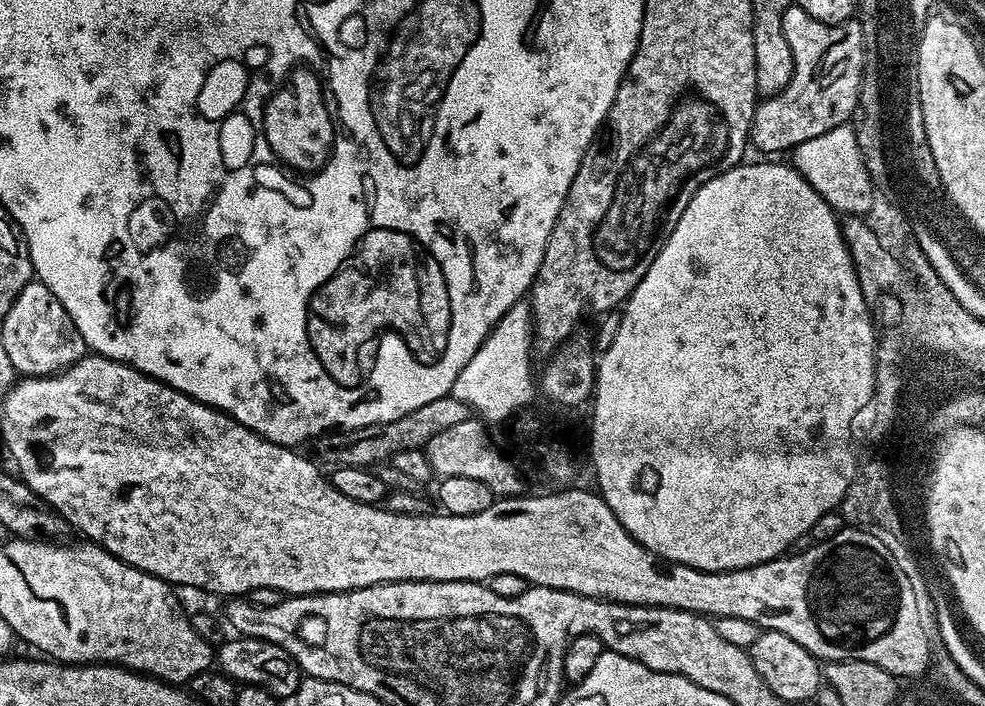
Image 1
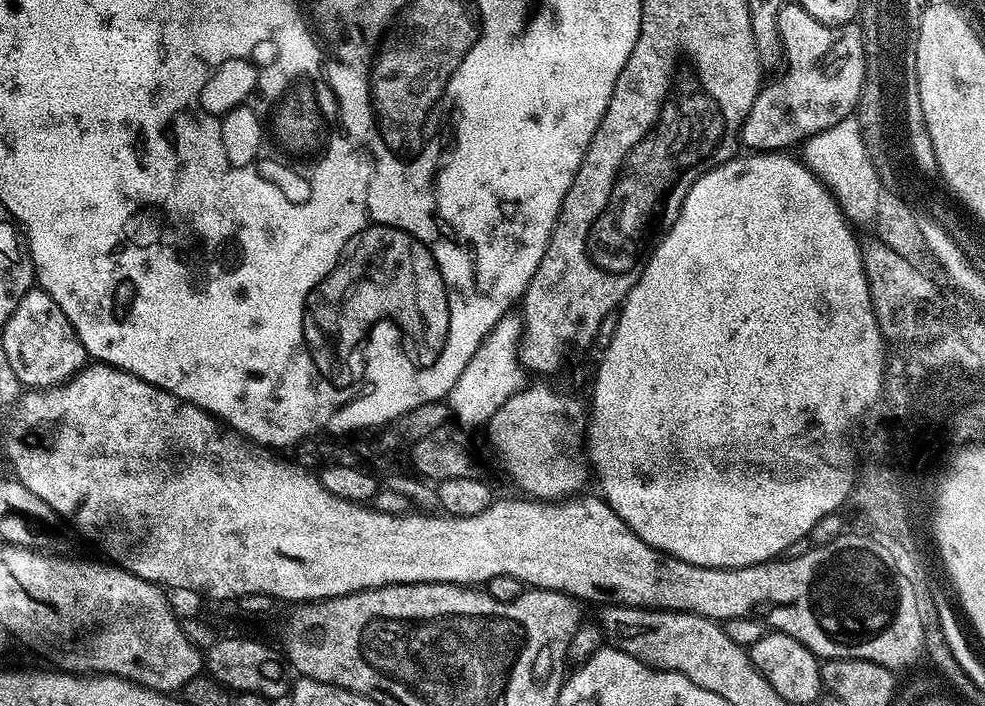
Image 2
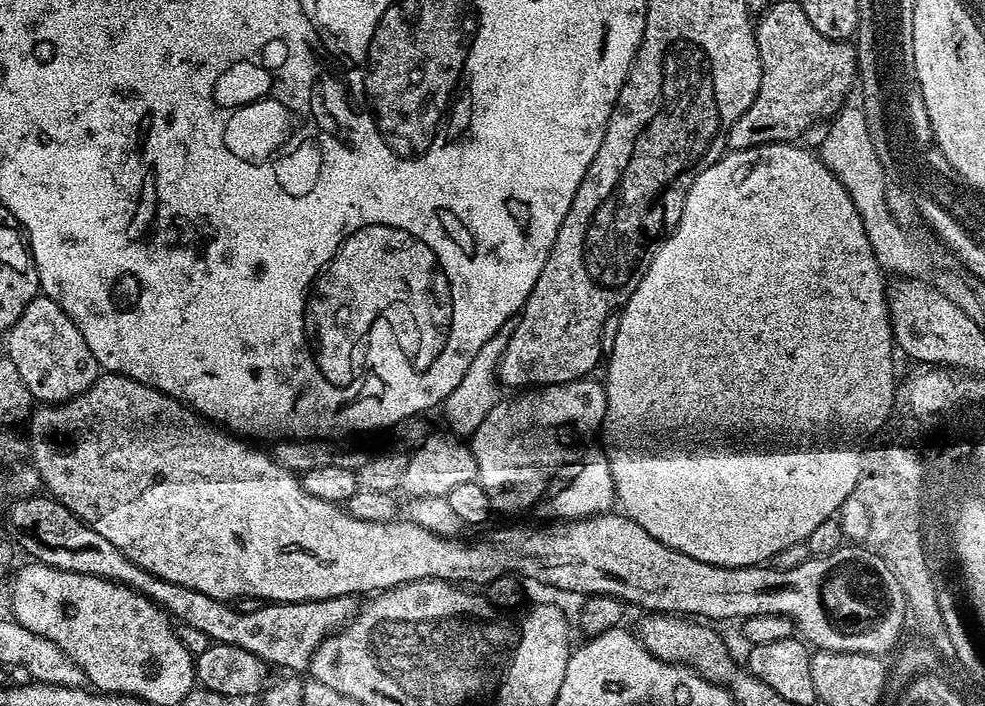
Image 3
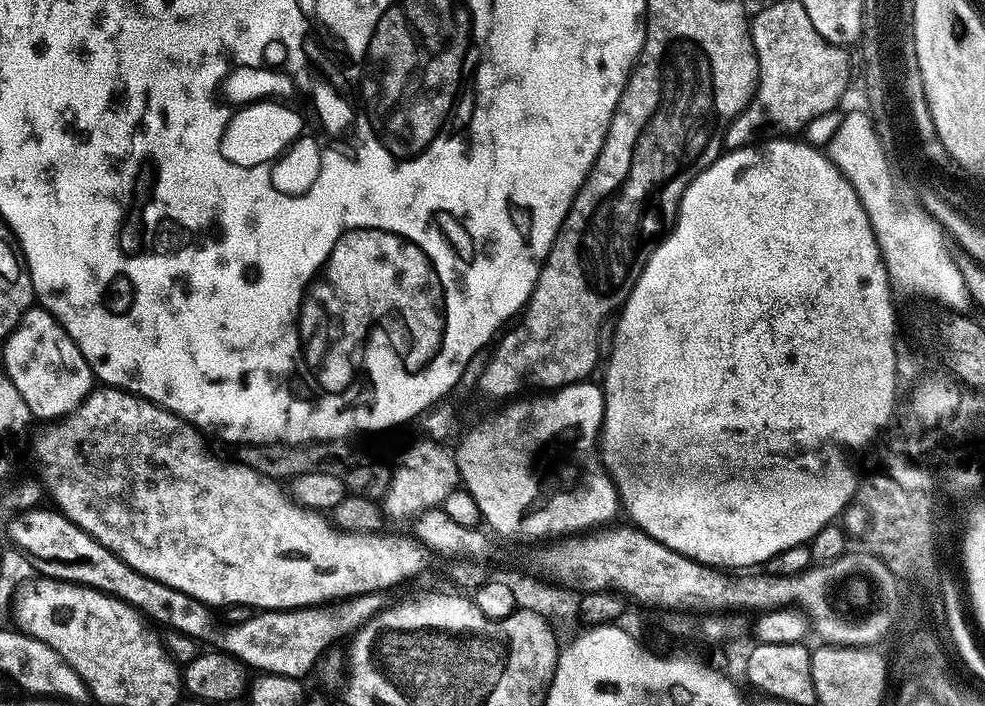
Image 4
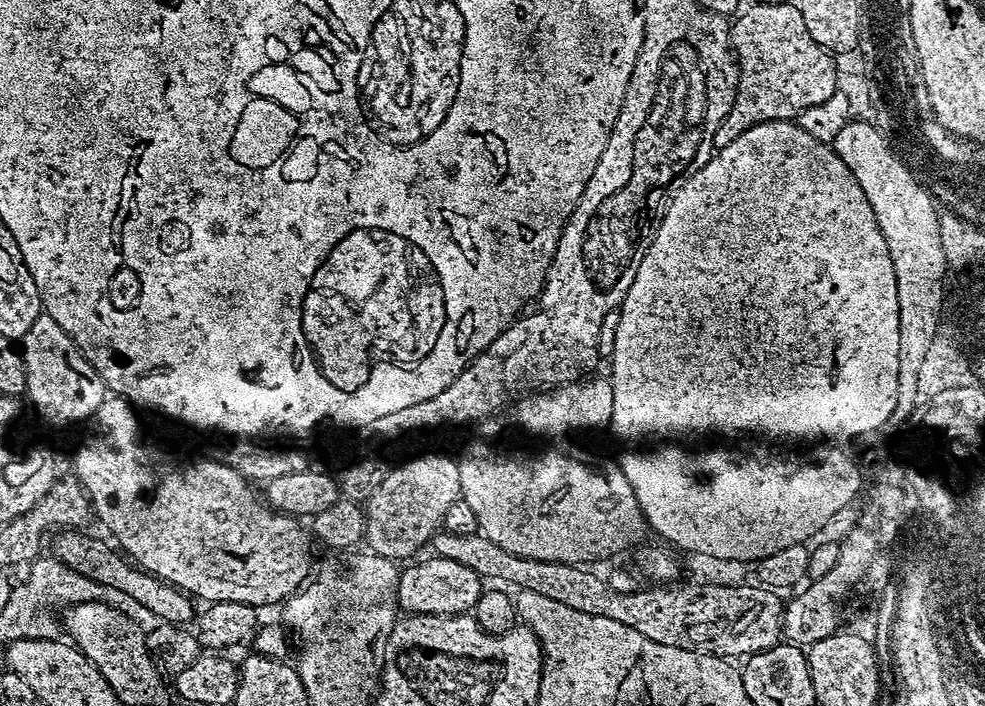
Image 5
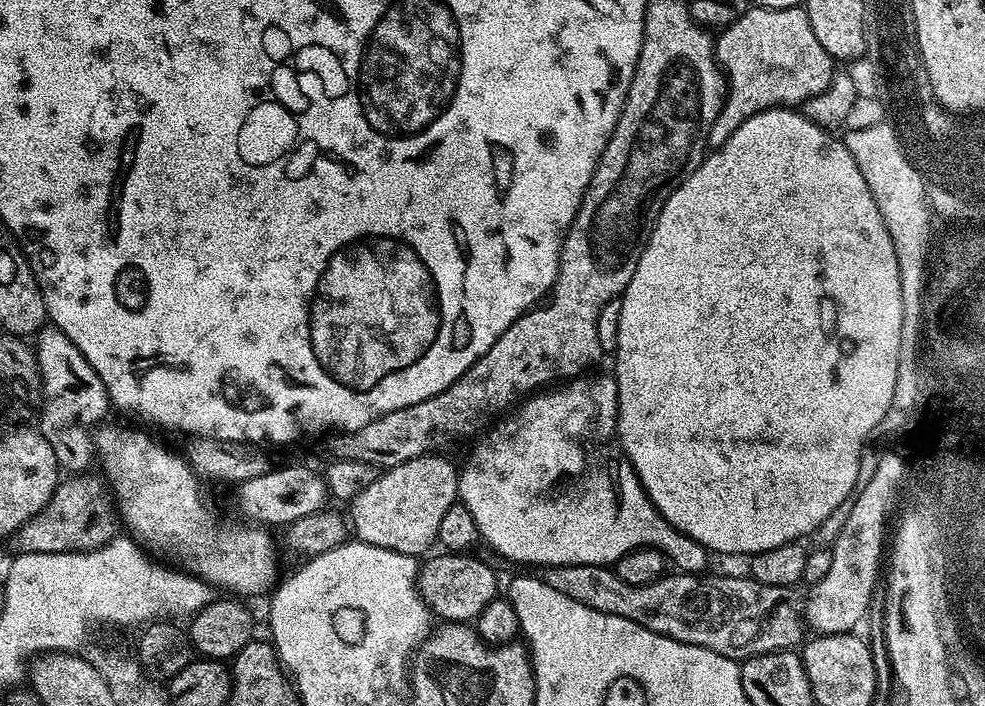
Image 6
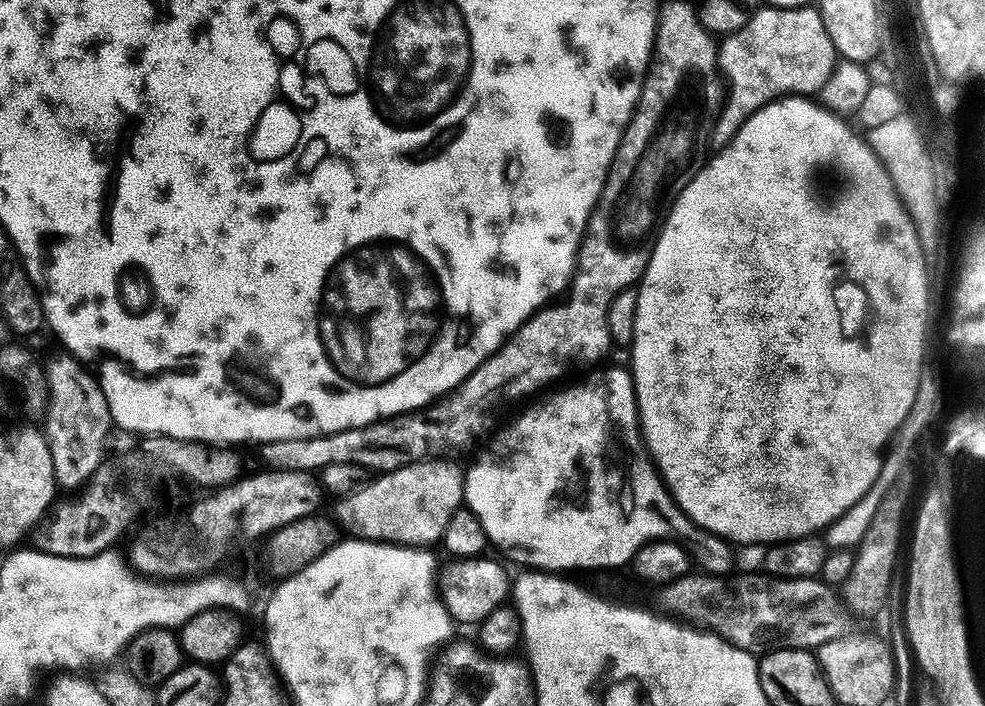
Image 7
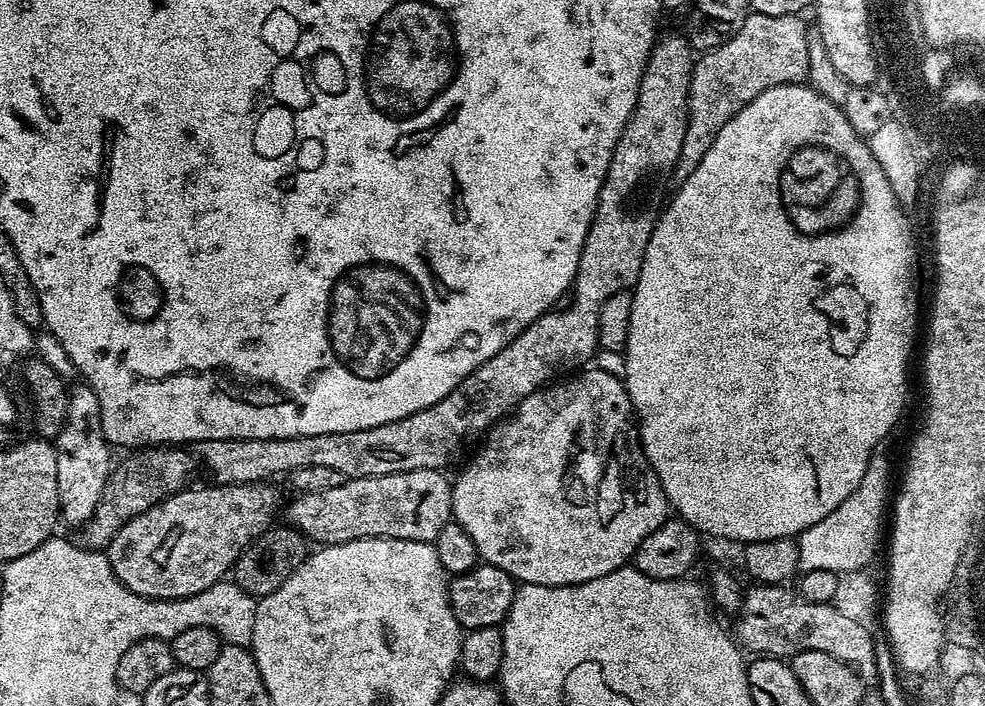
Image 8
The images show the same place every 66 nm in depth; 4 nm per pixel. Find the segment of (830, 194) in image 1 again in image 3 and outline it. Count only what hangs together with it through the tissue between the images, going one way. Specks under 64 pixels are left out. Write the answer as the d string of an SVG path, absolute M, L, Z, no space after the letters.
M845 106L831 119L828 124L829 133L826 140L818 148L818 155L831 172L836 175L838 182L846 186L854 206L864 223L870 246L874 254L880 252L876 261L884 261L893 268L911 271L920 263L917 248L912 247L909 240L905 239L903 232L895 224L888 223L888 215L883 206L883 185L881 172L872 149L875 147L871 141L870 130L864 117L863 107Z

